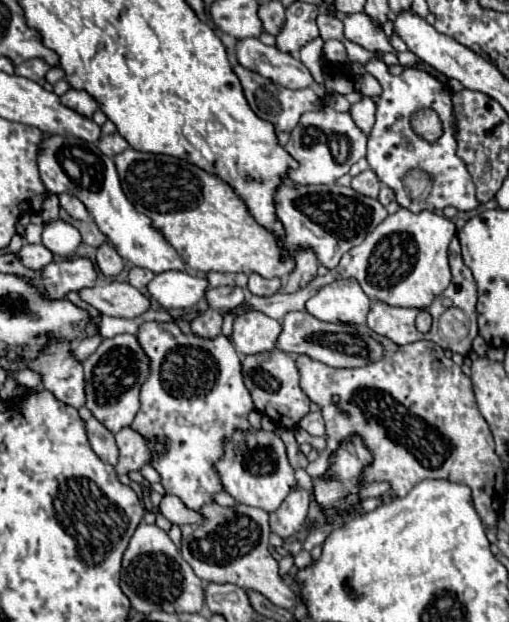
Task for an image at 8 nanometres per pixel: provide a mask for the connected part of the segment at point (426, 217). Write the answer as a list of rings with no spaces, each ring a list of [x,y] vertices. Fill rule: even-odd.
[[[399,209],[395,215],[389,215],[377,229],[373,229],[373,233],[369,233],[369,237],[361,245],[347,251],[341,257],[337,269],[329,271],[325,277],[315,277],[305,289],[299,289],[297,293],[291,295],[277,291],[273,297],[253,297],[249,291],[245,291],[245,301],[239,307],[223,313],[225,315],[223,335],[231,337],[233,319],[245,313],[247,309],[261,311],[273,319],[281,319],[289,311],[303,311],[305,301],[313,297],[315,291],[329,285],[331,281],[341,281],[341,279],[355,279],[367,297],[383,301],[387,305],[425,309],[451,283],[447,255],[453,237],[455,237],[455,225],[447,217],[437,215],[433,211],[421,211],[415,215],[407,209]]]

